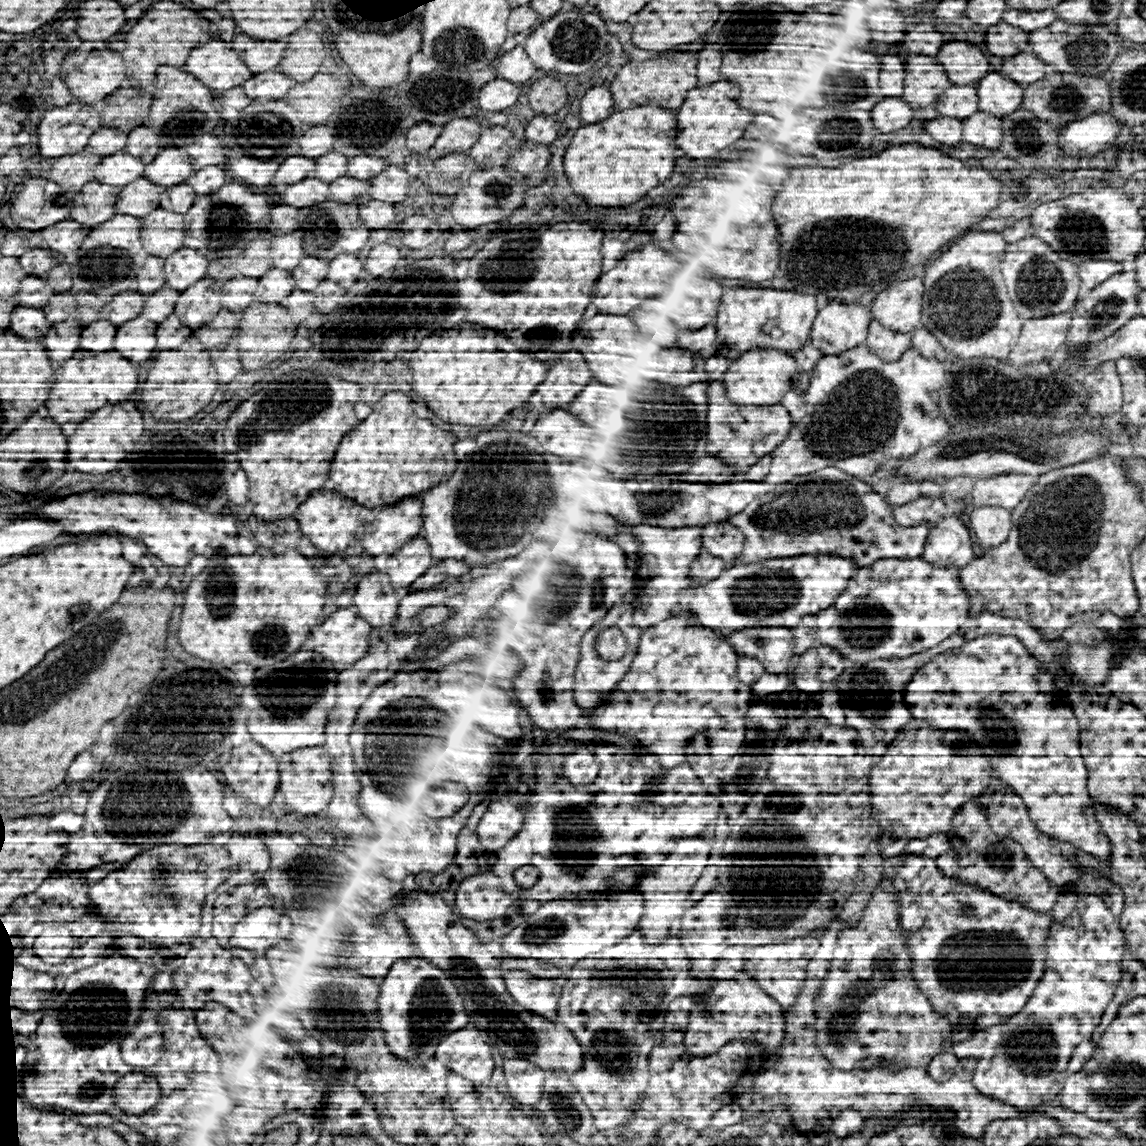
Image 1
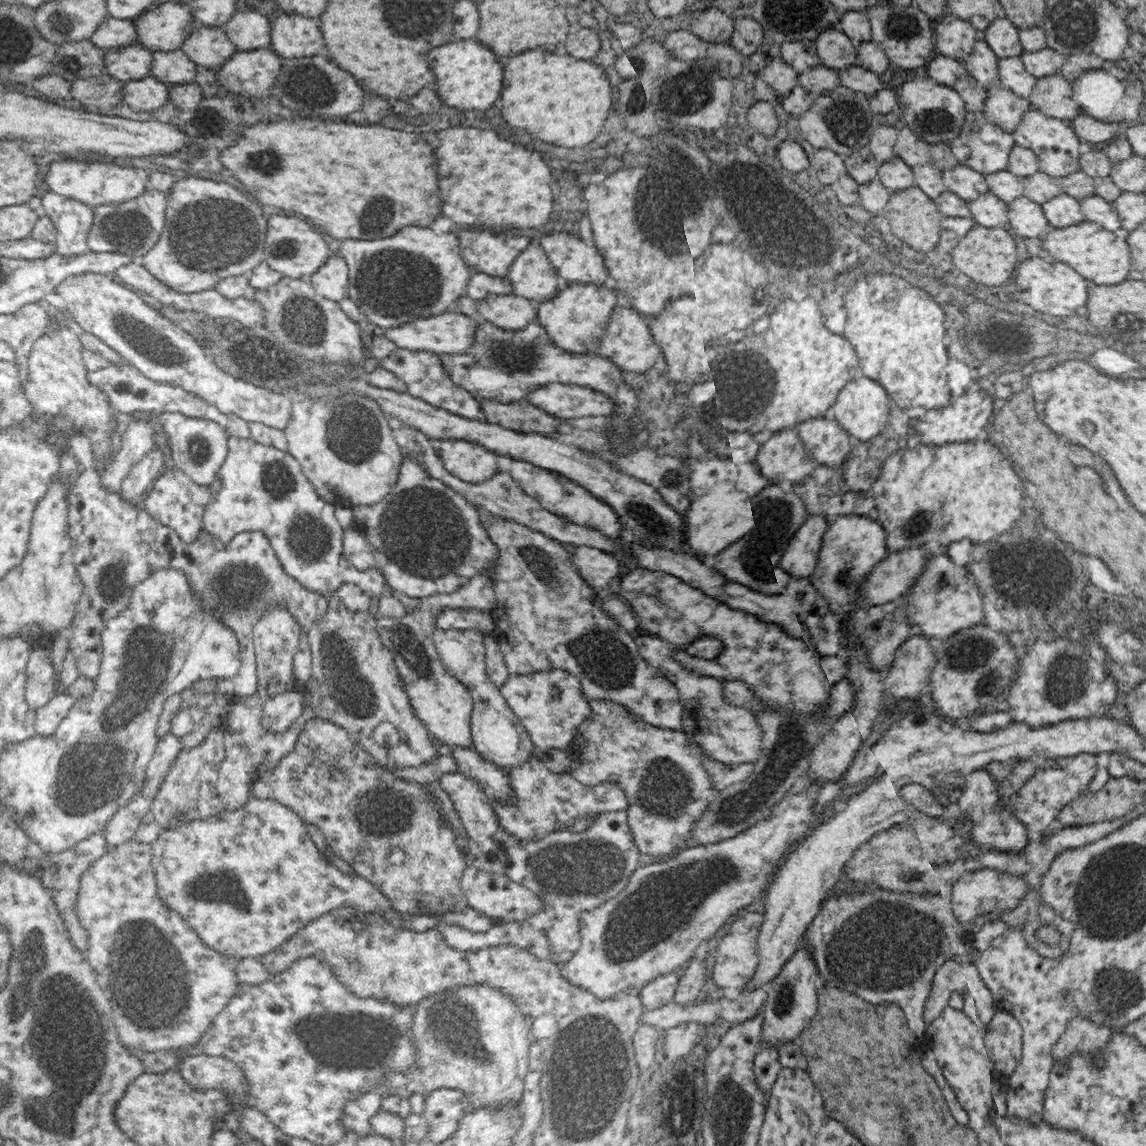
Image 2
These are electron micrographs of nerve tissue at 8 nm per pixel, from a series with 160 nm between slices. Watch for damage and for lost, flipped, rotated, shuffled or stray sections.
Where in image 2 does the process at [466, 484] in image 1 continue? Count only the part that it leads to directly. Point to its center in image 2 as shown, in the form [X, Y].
[728, 507]

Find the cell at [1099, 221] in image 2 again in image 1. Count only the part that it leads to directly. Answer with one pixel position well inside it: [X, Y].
[61, 342]

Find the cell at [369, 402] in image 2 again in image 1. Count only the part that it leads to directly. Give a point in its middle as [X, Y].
[777, 592]

